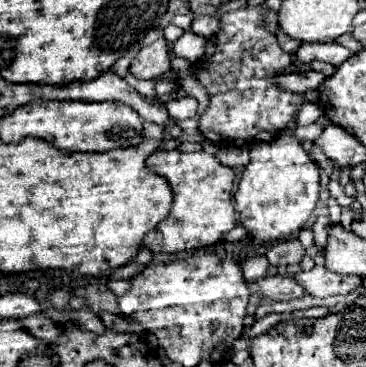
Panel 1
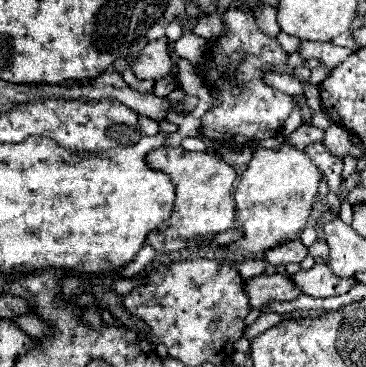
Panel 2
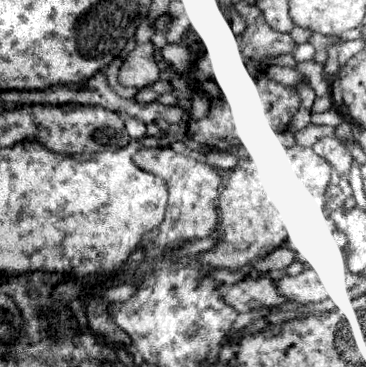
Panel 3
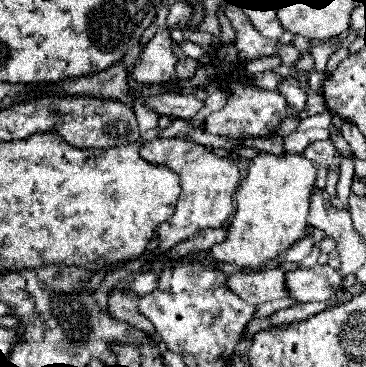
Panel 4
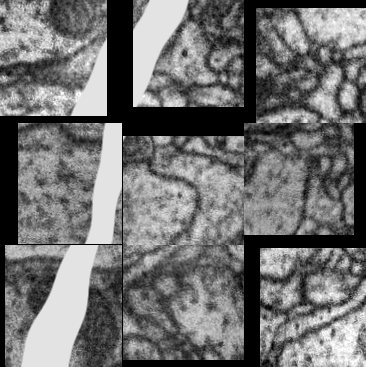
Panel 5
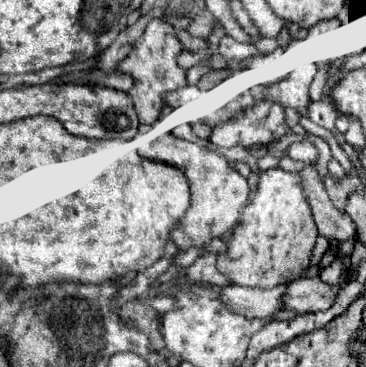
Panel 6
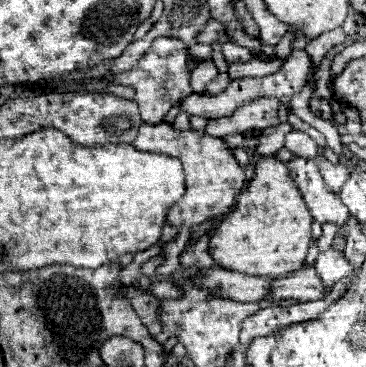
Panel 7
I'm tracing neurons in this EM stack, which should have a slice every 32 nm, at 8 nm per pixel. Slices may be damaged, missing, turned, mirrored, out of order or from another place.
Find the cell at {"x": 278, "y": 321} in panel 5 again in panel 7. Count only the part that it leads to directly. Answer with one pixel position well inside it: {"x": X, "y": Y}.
{"x": 210, "y": 328}

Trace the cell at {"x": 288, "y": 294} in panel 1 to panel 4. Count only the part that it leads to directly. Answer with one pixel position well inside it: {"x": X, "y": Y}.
{"x": 257, "y": 289}

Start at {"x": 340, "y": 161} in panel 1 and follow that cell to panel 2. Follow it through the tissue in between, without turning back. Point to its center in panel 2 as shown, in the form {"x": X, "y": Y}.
{"x": 338, "y": 142}

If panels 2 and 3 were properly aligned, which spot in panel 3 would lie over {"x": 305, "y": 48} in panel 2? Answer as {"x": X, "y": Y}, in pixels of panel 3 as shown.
{"x": 318, "y": 42}

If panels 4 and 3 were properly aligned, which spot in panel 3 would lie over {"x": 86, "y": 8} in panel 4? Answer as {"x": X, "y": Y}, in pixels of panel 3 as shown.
{"x": 70, "y": 15}

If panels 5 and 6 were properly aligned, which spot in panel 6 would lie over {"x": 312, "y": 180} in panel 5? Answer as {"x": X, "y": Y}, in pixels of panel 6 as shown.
{"x": 316, "y": 195}

